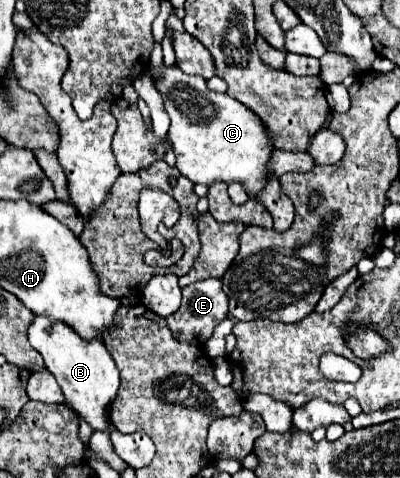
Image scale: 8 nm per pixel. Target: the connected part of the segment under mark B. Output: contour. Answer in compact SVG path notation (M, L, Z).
M34 316L28 328L28 342L44 358L44 368L58 380L66 396L66 404L70 404L94 430L108 430L108 404L118 392L120 374L104 342L86 342L64 322L52 322L52 318L46 316Z

